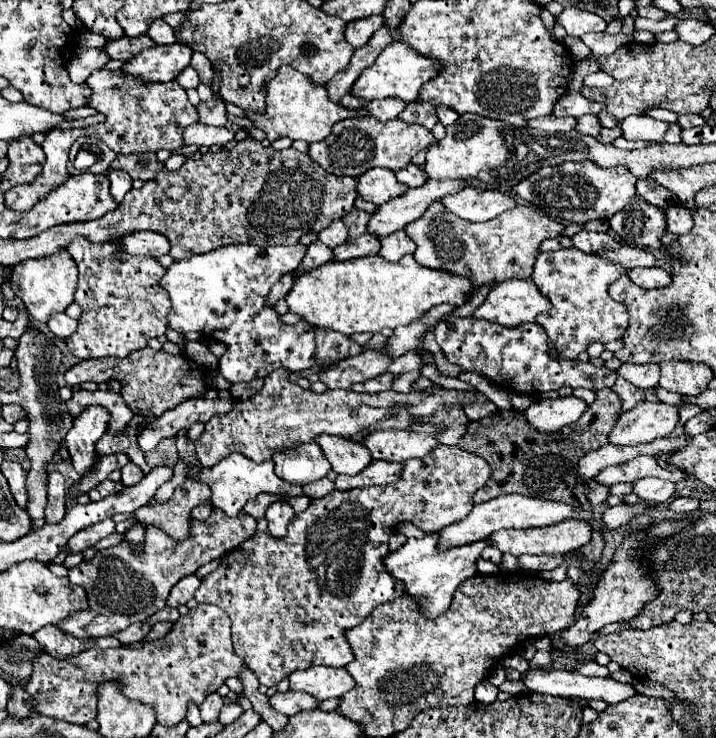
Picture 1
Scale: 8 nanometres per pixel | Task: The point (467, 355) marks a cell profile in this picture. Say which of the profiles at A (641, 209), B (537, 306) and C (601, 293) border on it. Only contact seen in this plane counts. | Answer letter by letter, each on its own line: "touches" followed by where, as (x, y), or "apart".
A: apart
B: touches (502, 325)
C: touches (545, 333)

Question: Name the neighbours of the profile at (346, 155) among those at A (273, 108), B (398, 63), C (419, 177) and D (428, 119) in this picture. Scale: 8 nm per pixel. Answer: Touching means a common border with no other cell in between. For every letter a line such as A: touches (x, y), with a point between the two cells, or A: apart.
A: touches (336, 123)
B: apart
C: touches (403, 167)
D: touches (415, 123)

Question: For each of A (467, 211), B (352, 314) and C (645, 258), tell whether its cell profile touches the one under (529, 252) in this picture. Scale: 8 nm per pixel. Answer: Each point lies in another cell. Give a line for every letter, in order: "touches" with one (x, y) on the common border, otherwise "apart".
A: touches (474, 221)
B: touches (446, 269)
C: apart

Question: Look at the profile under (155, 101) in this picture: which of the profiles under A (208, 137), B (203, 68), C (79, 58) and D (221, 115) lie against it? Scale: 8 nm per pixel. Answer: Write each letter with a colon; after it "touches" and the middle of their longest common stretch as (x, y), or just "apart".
A: touches (184, 131)
B: apart
C: touches (91, 73)
D: touches (197, 113)

